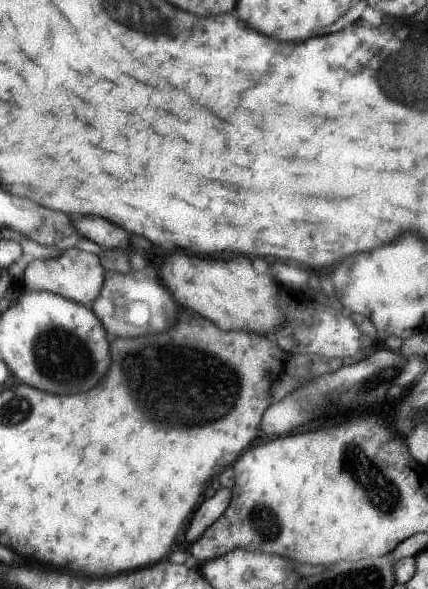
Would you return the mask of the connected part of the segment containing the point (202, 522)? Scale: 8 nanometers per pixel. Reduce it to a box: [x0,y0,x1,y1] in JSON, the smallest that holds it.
[182,486,231,548]

